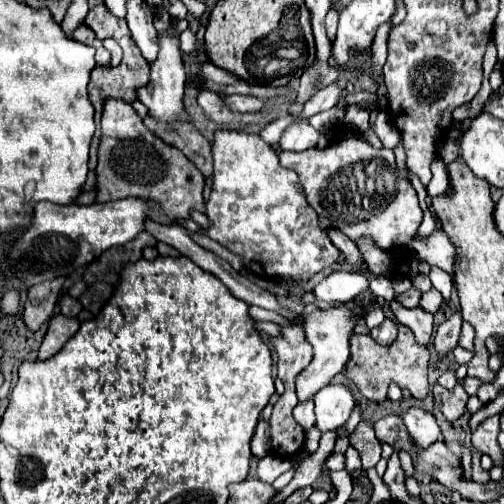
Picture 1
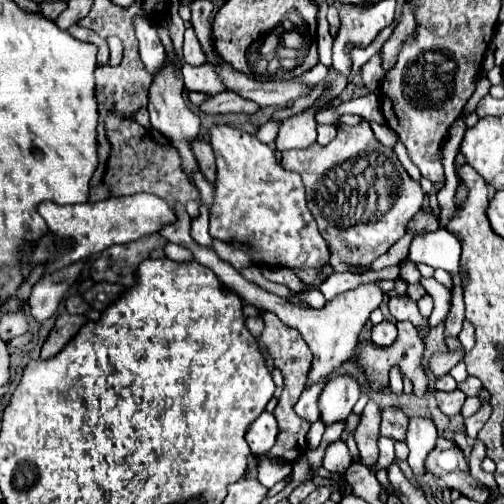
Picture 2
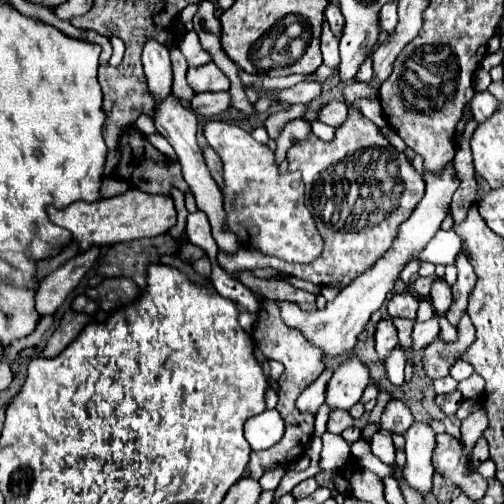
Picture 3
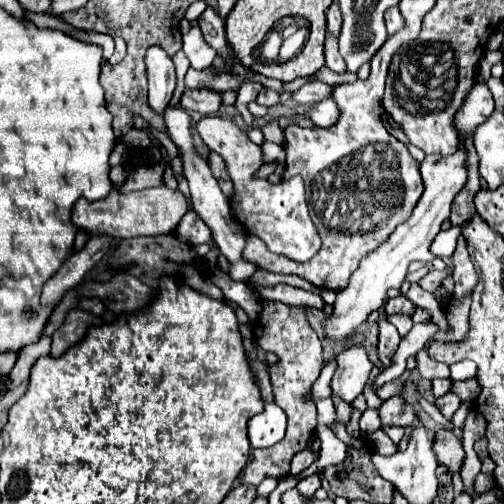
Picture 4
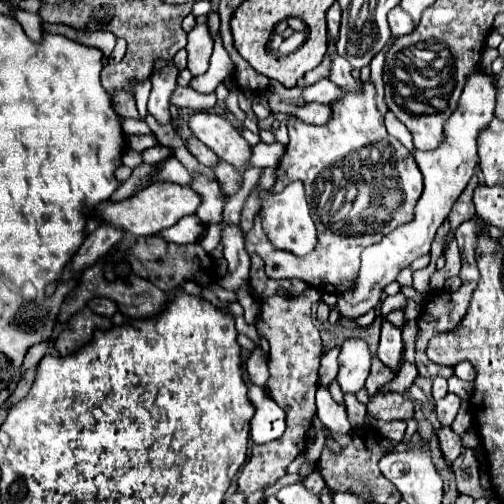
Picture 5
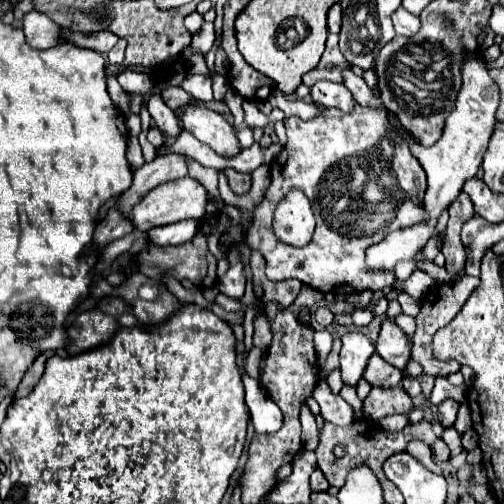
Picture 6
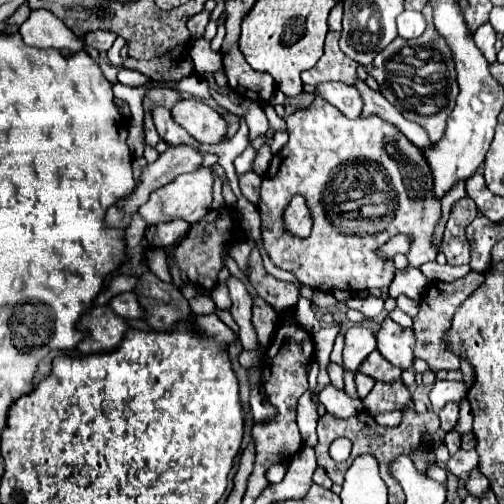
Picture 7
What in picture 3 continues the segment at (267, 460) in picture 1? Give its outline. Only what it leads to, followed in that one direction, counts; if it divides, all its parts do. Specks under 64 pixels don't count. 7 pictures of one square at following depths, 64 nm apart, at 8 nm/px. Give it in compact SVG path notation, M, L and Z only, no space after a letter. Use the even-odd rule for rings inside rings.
M274 468L274 470L268 470L264 472L264 476L260 478L260 488L262 490L276 490L280 478L284 476L284 472L288 472L288 468Z

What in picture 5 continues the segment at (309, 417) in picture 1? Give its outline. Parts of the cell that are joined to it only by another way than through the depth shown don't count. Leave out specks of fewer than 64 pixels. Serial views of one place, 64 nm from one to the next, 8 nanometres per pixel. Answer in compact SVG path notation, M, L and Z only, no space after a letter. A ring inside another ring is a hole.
M332 348L328 350L324 356L322 356L322 366L320 366L320 386L328 386L334 378L336 378L336 372L338 372L338 348Z

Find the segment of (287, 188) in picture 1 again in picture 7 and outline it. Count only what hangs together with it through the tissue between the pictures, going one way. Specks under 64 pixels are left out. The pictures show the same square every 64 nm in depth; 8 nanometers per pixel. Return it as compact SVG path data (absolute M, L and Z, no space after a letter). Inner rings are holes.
M182 98L172 106L172 118L188 130L198 142L218 144L224 140L226 122L224 118L206 102L196 98ZM294 196L292 202L288 204L286 214L284 214L284 226L288 232L292 232L300 238L306 238L310 234L312 218L310 218L306 200L302 196Z

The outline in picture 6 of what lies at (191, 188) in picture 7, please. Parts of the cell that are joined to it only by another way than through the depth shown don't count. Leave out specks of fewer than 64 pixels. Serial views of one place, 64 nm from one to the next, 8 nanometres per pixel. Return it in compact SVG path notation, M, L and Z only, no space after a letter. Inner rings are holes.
M184 176L180 180L166 182L166 184L156 186L154 190L150 190L146 194L146 198L132 210L130 220L132 220L136 230L148 232L154 226L174 224L174 222L180 222L180 220L186 220L186 218L200 220L200 218L204 218L206 204L208 204L208 192L206 192L204 184L200 180L196 180L196 178L192 178L192 176Z

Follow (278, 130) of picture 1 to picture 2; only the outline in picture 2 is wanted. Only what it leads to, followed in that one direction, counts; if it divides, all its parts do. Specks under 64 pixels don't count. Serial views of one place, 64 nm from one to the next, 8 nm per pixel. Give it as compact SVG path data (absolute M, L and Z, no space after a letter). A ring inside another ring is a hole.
M266 122L264 126L258 128L256 138L258 138L260 142L264 142L264 144L272 144L272 142L276 140L276 136L278 136L278 128L280 128L280 124L276 124L276 122Z

